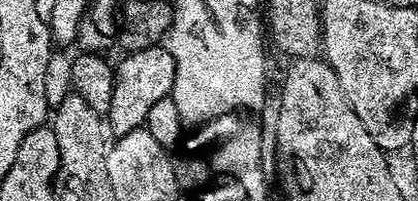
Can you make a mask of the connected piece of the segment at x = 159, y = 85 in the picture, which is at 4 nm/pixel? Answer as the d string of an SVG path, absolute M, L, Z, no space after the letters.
M152 46L145 50L128 52L120 64L114 65L113 98L109 101L109 110L105 114L106 123L115 131L116 137L129 134L129 130L144 127L149 109L161 98L170 96L175 81L175 63L173 54L165 46Z

